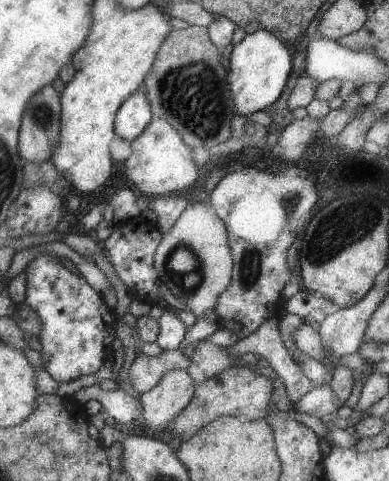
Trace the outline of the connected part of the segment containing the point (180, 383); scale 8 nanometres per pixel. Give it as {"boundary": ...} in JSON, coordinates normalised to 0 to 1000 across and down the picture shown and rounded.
{"boundary":[[[470,767],[424,773],[409,794],[352,825],[360,863],[378,894],[414,898],[486,840],[501,798]]]}

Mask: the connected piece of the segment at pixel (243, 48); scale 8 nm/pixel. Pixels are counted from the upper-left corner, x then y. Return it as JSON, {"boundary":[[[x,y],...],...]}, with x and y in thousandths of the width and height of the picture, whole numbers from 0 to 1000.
{"boundary":[[[656,62],[599,94],[586,119],[584,162],[596,187],[599,237],[635,247],[648,235],[702,216],[730,191],[738,158],[748,150],[748,112],[733,91],[689,62]]]}

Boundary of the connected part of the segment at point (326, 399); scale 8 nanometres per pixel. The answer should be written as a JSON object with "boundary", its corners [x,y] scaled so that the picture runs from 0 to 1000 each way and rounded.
{"boundary":[[[841,794],[825,800],[812,798],[805,811],[787,815],[758,840],[746,834],[743,838],[751,859],[774,857],[774,861],[781,859],[817,869],[859,857],[871,846]]]}

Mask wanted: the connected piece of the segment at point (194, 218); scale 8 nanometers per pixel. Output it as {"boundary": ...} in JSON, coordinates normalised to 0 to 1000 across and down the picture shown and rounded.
{"boundary":[[[499,414],[473,432],[434,478],[416,489],[393,532],[404,578],[476,632],[501,661],[553,640],[558,617],[586,599],[596,578],[596,522],[576,462]]]}

